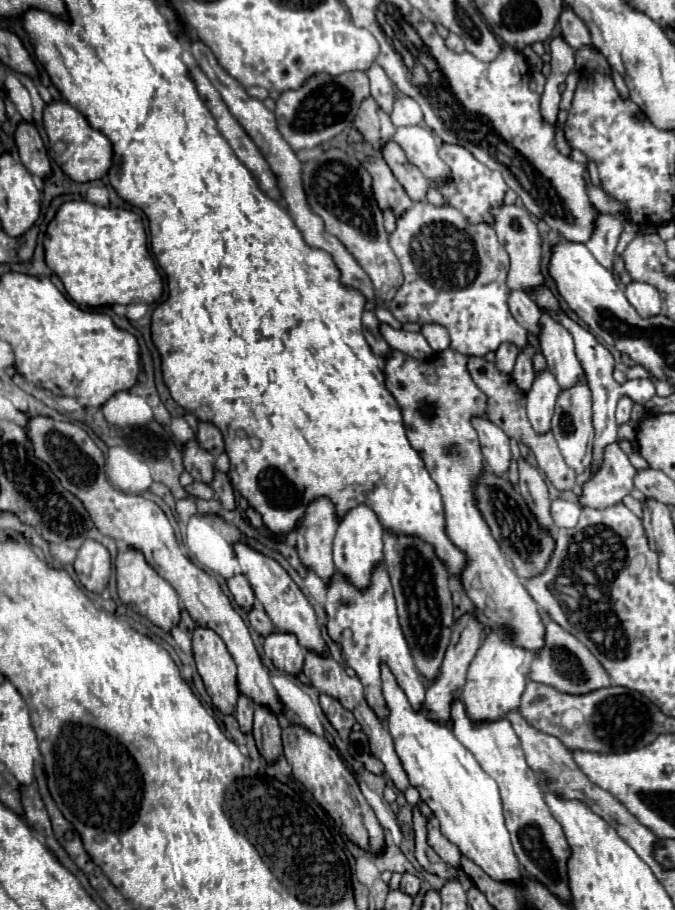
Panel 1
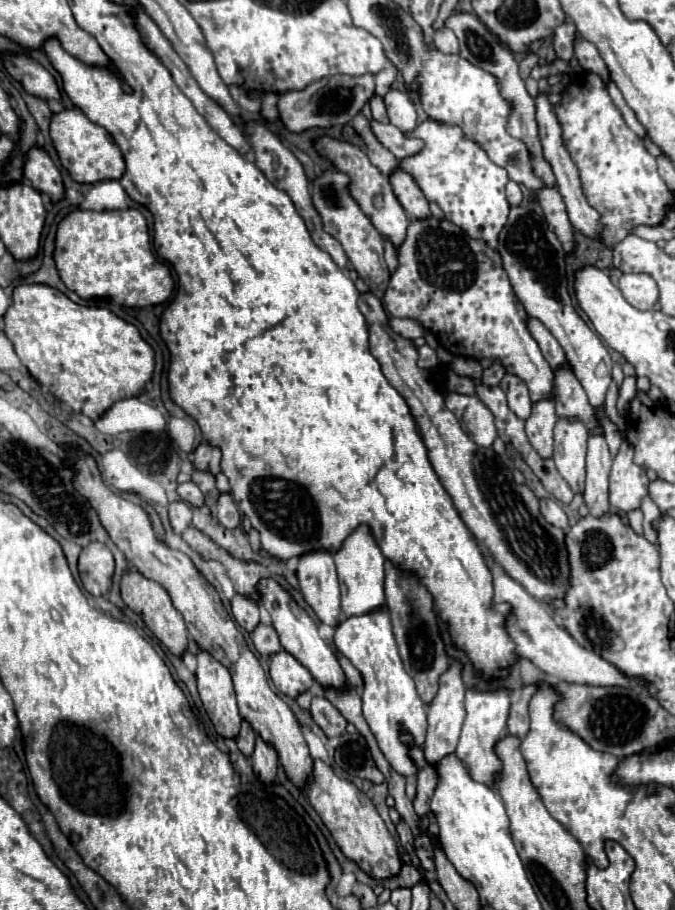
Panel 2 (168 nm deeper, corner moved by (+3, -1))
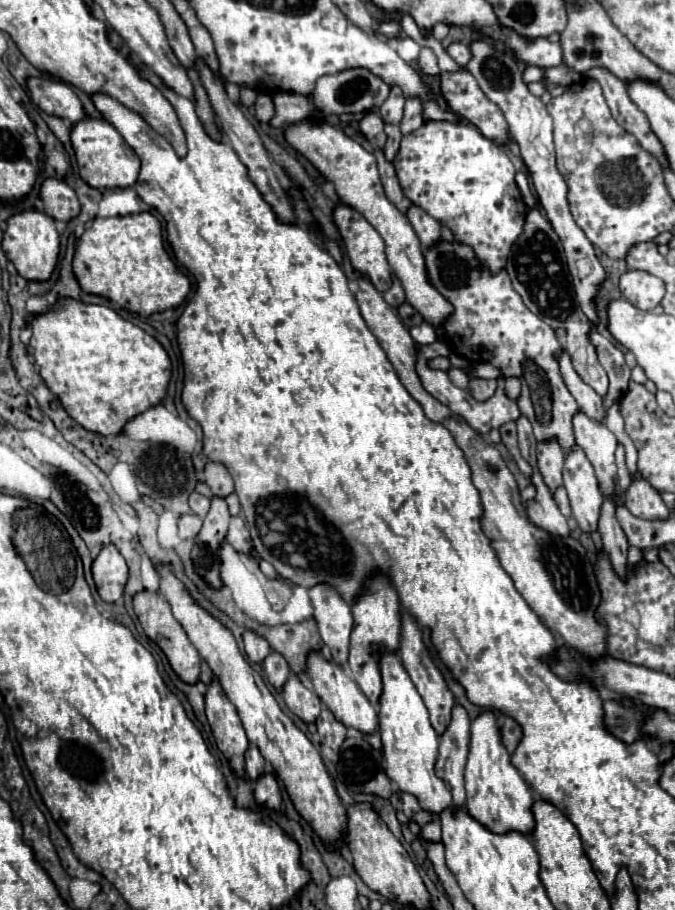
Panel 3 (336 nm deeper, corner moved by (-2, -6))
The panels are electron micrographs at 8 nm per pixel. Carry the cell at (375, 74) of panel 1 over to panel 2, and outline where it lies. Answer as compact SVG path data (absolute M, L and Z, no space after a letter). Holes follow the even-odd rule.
M373 95L371 101L371 113L373 113L373 119L387 119L387 113L385 113L385 103L383 103L383 97L379 95Z

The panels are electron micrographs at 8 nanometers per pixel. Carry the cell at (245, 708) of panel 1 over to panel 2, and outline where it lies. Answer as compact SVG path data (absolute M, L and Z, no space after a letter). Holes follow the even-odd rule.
M243 719L243 723L241 723L241 731L239 731L239 735L237 735L237 747L241 749L241 753L245 753L245 755L251 755L253 753L253 747L255 747L255 731L253 731L253 727Z

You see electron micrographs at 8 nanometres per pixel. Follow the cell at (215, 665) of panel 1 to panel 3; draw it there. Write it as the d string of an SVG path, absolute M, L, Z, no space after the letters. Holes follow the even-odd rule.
M218 680L208 686L206 694L206 716L216 740L218 750L226 756L230 770L238 778L246 778L244 770L244 752L248 750L248 738L242 728L240 716L234 704L226 698Z

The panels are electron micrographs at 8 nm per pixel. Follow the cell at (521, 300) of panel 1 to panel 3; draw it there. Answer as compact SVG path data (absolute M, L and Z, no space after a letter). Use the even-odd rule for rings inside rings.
M562 352L558 364L560 364L560 374L562 374L564 382L566 382L566 388L568 388L570 394L576 398L580 410L582 410L588 418L594 418L596 422L604 422L606 412L604 412L604 406L602 406L602 398L600 398L588 384L584 384L584 382L580 380L580 376L574 372L572 362L570 362L570 356L568 356L566 352Z

